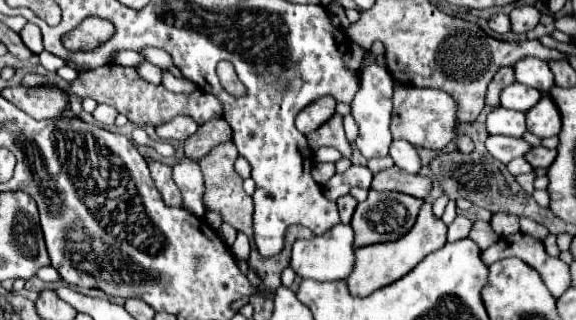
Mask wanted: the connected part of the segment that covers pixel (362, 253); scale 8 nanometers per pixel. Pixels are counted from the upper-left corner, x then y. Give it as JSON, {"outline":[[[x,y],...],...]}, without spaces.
{"outline":[[[425,202],[421,206],[419,218],[415,220],[415,226],[411,228],[409,234],[405,234],[403,238],[395,240],[395,242],[381,242],[381,244],[371,244],[365,248],[357,248],[355,256],[355,270],[351,272],[351,276],[347,278],[349,284],[349,292],[355,296],[367,296],[387,284],[393,284],[395,280],[403,278],[405,274],[409,274],[427,254],[439,250],[444,246],[447,240],[447,226],[443,224],[441,218],[437,218],[431,212],[431,202]]]}

